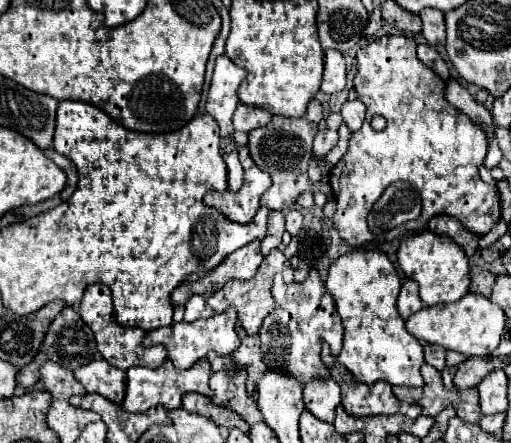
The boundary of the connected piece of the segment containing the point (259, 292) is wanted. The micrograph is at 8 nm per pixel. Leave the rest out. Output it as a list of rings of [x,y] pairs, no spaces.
[[[273,249],[271,255],[267,255],[257,271],[257,275],[249,281],[227,281],[227,285],[223,289],[219,289],[217,293],[213,293],[209,299],[207,299],[207,305],[215,311],[215,313],[223,313],[225,309],[233,307],[239,315],[239,323],[243,325],[243,329],[247,331],[247,335],[257,335],[259,333],[259,327],[263,323],[263,319],[275,309],[275,299],[271,295],[271,285],[273,285],[273,277],[281,273],[283,275],[283,281],[285,283],[291,283],[293,281],[293,269],[289,265],[289,259],[279,251],[279,249]]]

